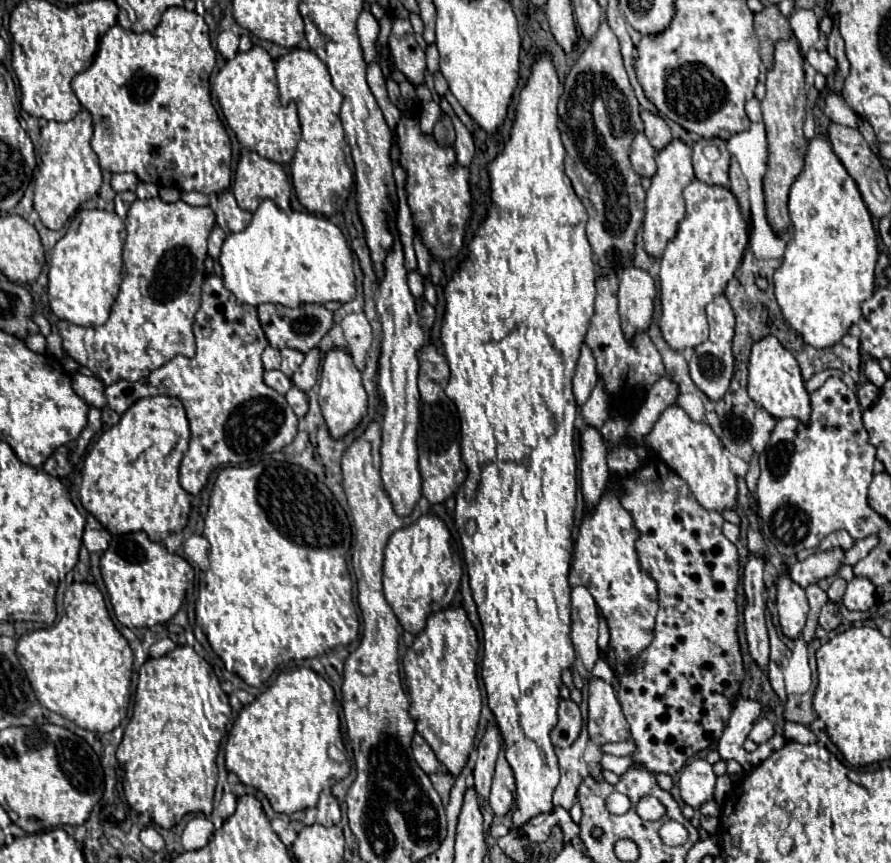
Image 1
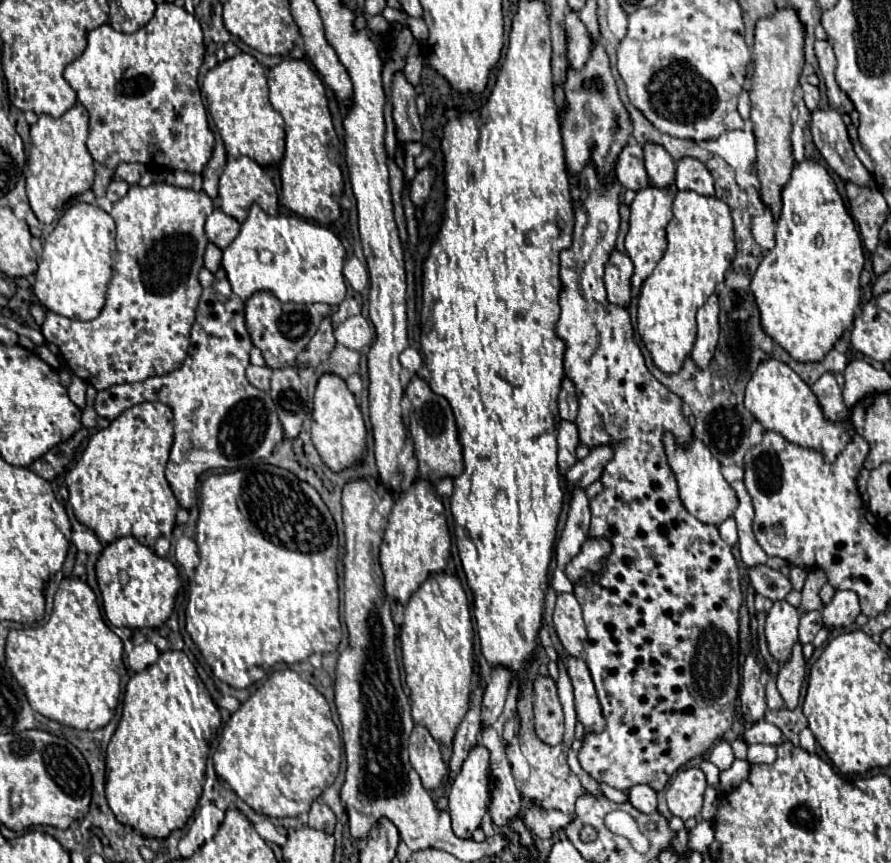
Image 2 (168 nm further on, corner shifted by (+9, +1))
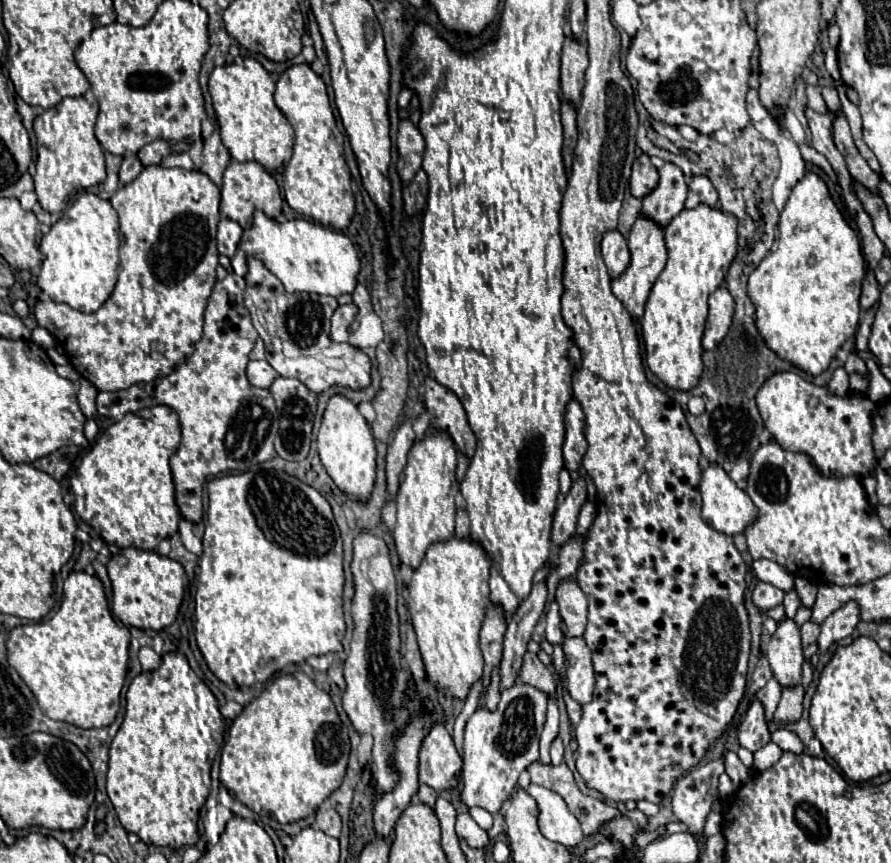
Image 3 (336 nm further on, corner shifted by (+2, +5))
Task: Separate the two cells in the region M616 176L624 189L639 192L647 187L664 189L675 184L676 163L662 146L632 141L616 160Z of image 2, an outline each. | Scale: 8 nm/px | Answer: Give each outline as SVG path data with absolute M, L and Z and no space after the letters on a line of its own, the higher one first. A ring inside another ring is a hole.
M632 141L621 150L616 160L616 176L624 189L639 192L649 187L644 151L640 143Z
M653 143L642 145L649 187L664 189L675 184L676 163L662 146Z

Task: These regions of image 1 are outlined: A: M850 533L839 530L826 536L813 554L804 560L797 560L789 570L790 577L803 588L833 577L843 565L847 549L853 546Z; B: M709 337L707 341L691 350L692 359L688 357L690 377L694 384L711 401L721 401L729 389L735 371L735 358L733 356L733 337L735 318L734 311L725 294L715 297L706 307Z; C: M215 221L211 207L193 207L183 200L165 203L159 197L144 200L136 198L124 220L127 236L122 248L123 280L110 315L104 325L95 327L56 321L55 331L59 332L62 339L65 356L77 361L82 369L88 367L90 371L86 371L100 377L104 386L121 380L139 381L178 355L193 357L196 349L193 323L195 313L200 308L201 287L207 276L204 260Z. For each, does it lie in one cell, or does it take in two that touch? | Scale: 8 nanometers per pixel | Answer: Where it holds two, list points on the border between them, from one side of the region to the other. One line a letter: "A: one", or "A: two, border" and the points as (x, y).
A: two, border (816, 549), (824, 549), (836, 545), (845, 550)
B: one
C: one

